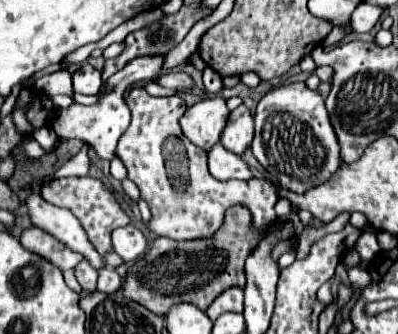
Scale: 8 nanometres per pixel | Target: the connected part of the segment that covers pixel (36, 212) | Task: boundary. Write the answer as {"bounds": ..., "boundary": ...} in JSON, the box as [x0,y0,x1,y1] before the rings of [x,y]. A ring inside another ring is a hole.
{"bounds":[26,193,106,269],"boundary":[[[34,193],[26,199],[26,207],[36,227],[44,229],[52,237],[74,249],[76,253],[82,253],[94,269],[102,269],[106,265],[104,257],[94,249],[94,245],[90,245],[90,239],[84,235],[80,221],[68,209],[50,205],[40,195]]]}

